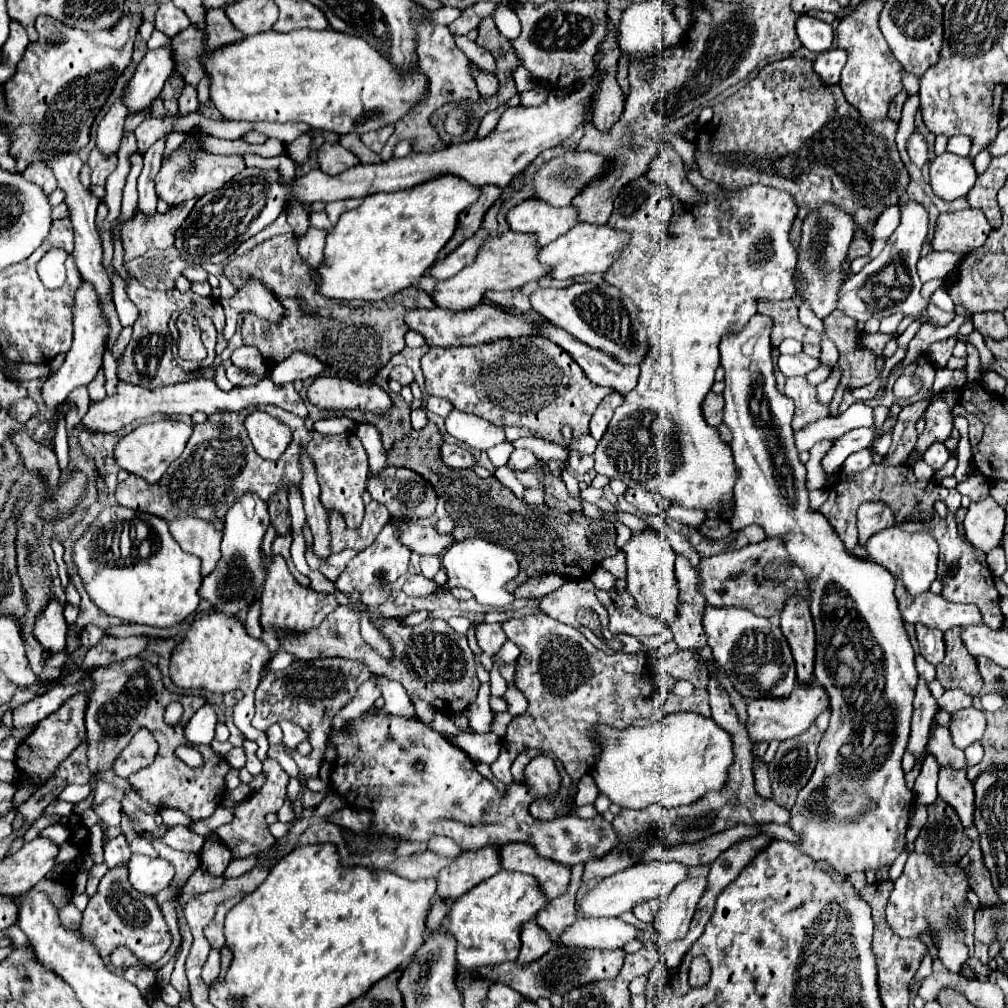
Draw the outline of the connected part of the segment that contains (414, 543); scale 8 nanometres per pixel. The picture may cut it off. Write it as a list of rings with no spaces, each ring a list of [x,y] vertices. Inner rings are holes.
[[[391,521],[399,527],[399,541],[419,555],[437,555],[447,549],[453,541],[453,535],[439,535],[431,525],[413,525],[407,521]]]

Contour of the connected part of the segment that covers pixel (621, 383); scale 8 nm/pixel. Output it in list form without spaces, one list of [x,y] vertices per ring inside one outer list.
[[[543,323],[539,325],[539,333],[563,347],[595,385],[611,387],[621,395],[627,395],[635,387],[639,377],[639,369],[635,365],[621,365],[611,355],[585,345],[583,341],[575,339],[563,329],[557,329],[555,325]]]

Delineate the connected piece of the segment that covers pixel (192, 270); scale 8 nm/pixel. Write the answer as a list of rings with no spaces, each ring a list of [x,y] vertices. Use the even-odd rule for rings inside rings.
[[[187,267],[185,271],[183,271],[183,275],[189,279],[189,281],[207,281],[207,277],[209,277],[209,273],[203,269],[203,267]]]

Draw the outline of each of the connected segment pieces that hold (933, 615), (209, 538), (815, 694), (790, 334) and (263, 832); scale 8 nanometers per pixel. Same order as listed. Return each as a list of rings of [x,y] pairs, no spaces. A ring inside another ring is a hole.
[[[895,577],[895,597],[899,603],[899,611],[903,621],[915,625],[923,623],[931,629],[947,631],[959,625],[979,625],[983,623],[981,613],[975,605],[961,605],[949,603],[941,595],[933,595],[931,591],[923,595],[909,595],[899,577]]]
[[[195,517],[175,519],[169,523],[169,531],[183,551],[197,555],[201,559],[203,577],[215,569],[217,561],[221,559],[221,551],[219,551],[221,531],[217,531],[213,523]]]
[[[817,683],[813,685],[795,685],[793,693],[787,699],[751,699],[747,705],[747,733],[751,743],[761,743],[761,741],[785,741],[791,737],[801,735],[803,731],[809,729],[809,725],[817,719],[823,709],[829,709],[829,697],[825,689]]]
[[[793,299],[787,301],[759,301],[759,313],[773,319],[771,343],[778,347],[785,339],[793,338],[801,343],[819,343],[819,335],[805,327],[797,317],[797,305]]]
[[[267,759],[263,763],[263,773],[267,775],[267,781],[263,783],[263,787],[255,793],[251,793],[237,809],[235,809],[235,815],[233,815],[233,821],[227,823],[227,825],[221,825],[215,829],[217,837],[229,847],[229,849],[235,849],[237,845],[241,843],[249,843],[251,851],[249,853],[259,853],[259,851],[265,851],[267,847],[275,845],[275,839],[271,837],[269,829],[267,829],[267,823],[265,823],[265,815],[271,813],[271,811],[279,811],[283,801],[285,801],[285,795],[287,795],[287,783],[289,783],[289,775],[283,771],[283,767],[279,765],[279,761],[275,759]]]

